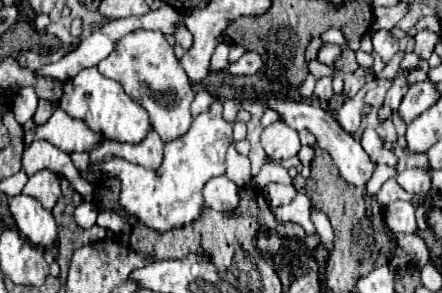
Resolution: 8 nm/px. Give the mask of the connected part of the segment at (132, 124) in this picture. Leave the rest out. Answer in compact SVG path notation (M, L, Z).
M97 67L83 69L81 73L77 73L65 83L63 91L65 93L59 101L59 107L63 107L67 115L83 119L83 123L87 123L91 131L99 131L105 139L113 139L119 143L141 143L151 131L147 111L137 101L133 101L117 81L103 77Z

